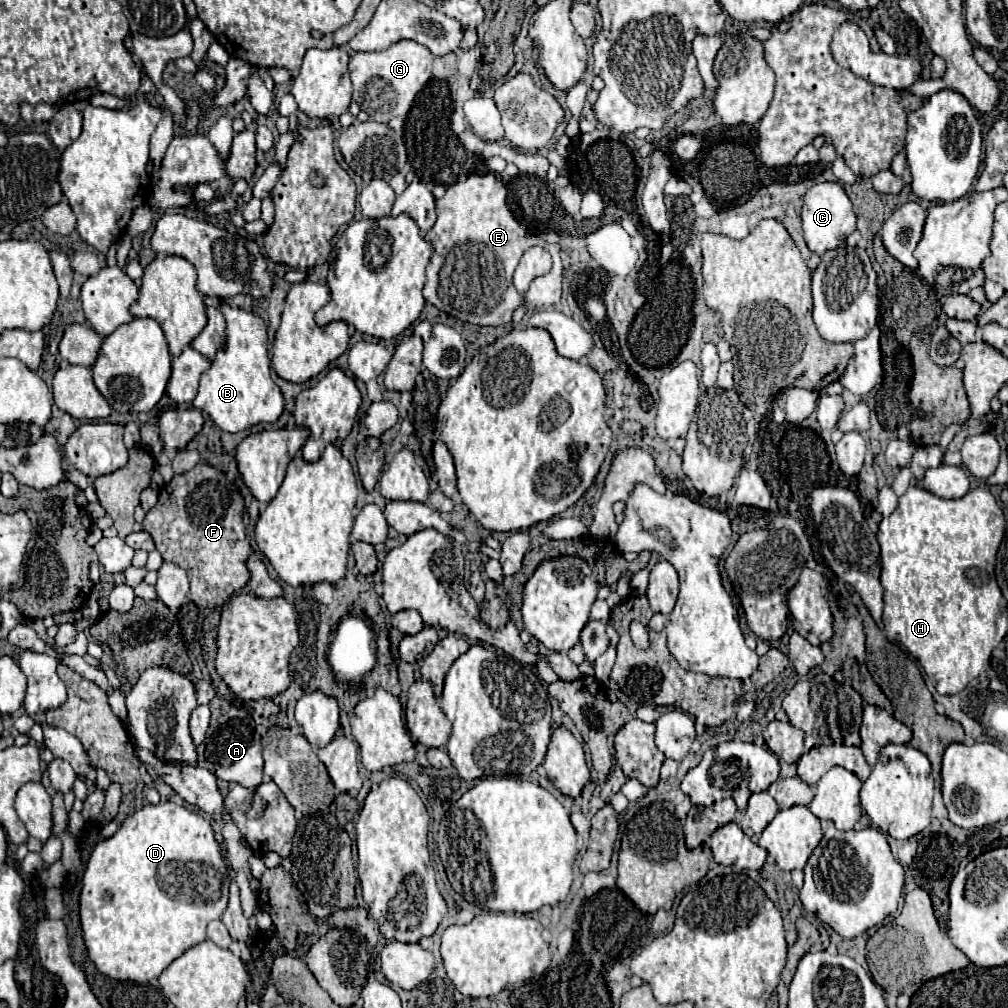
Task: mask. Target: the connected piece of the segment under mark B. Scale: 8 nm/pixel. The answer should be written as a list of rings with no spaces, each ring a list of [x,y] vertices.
[[[220,300],[220,312],[226,318],[226,344],[222,346],[222,350],[218,350],[218,356],[214,358],[212,366],[202,374],[200,390],[198,390],[196,398],[192,400],[192,406],[208,412],[208,416],[224,432],[242,432],[242,430],[246,430],[254,424],[260,424],[260,422],[276,422],[284,410],[284,396],[270,376],[268,334],[266,334],[268,326],[266,326],[266,322],[250,310],[230,306],[226,300]]]

